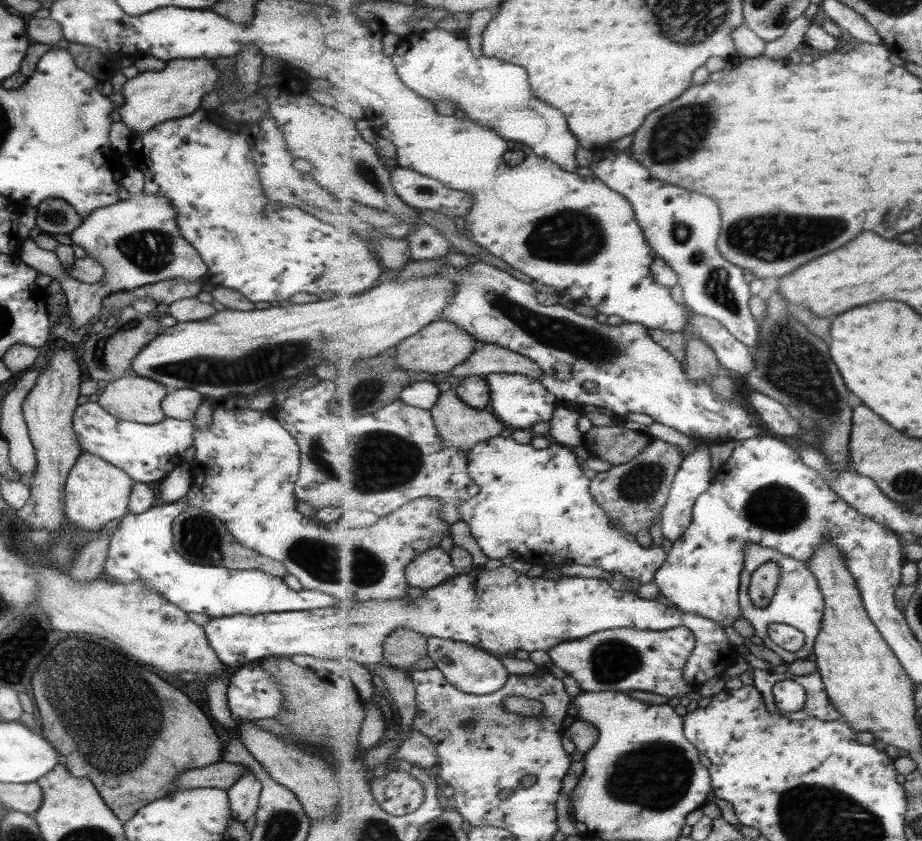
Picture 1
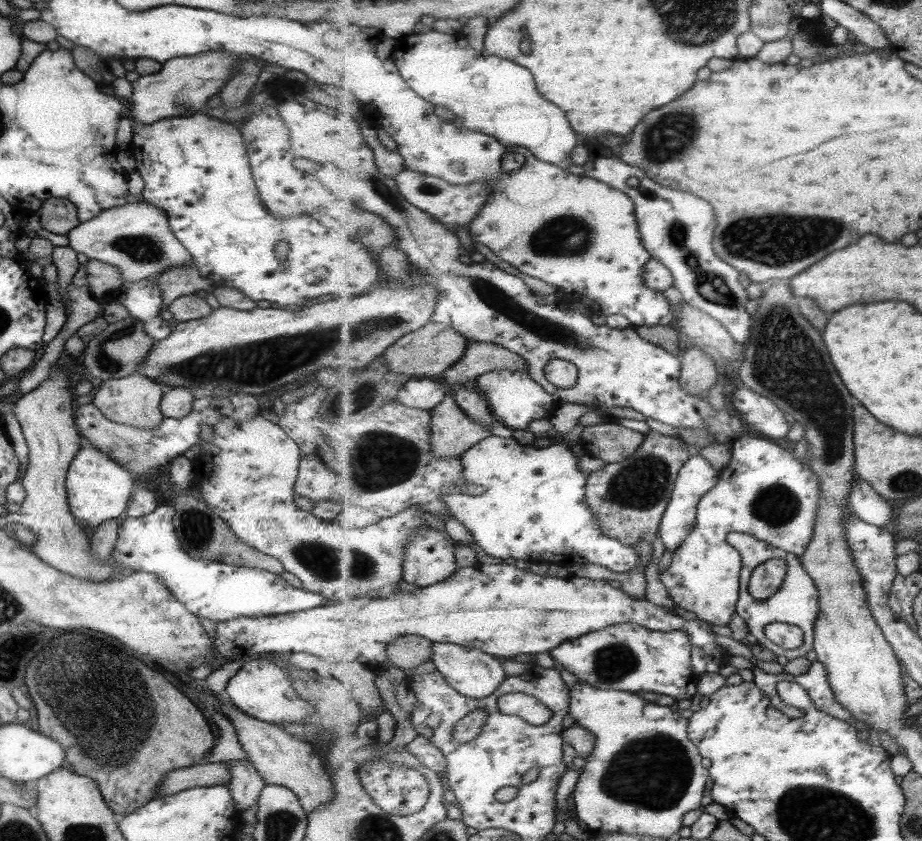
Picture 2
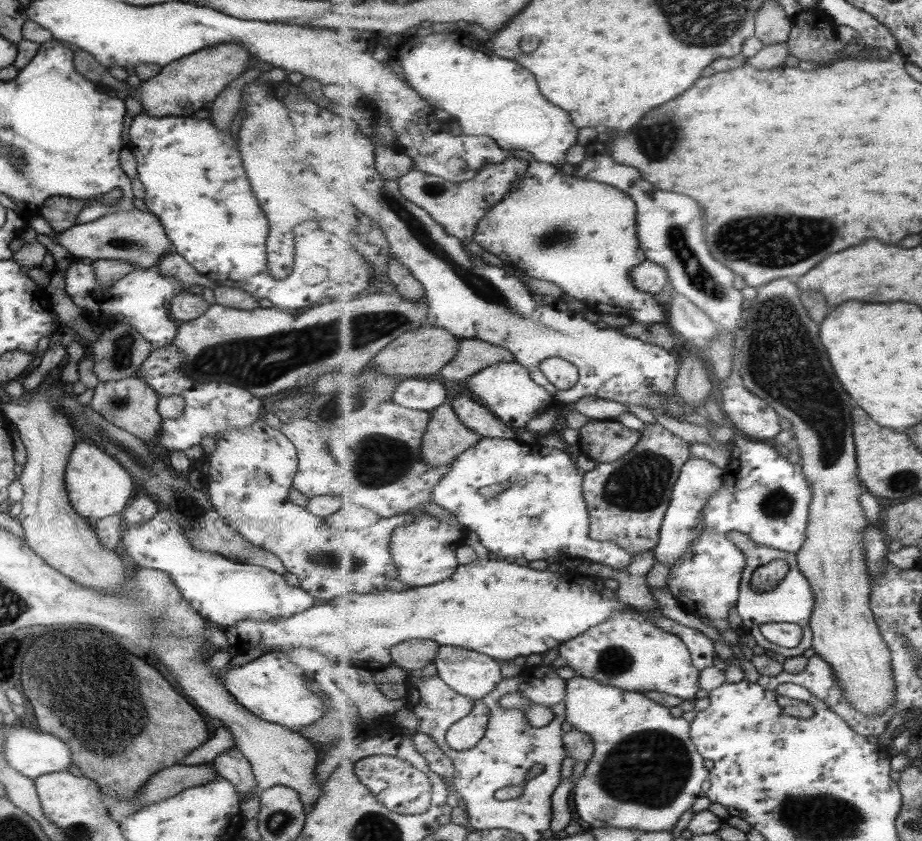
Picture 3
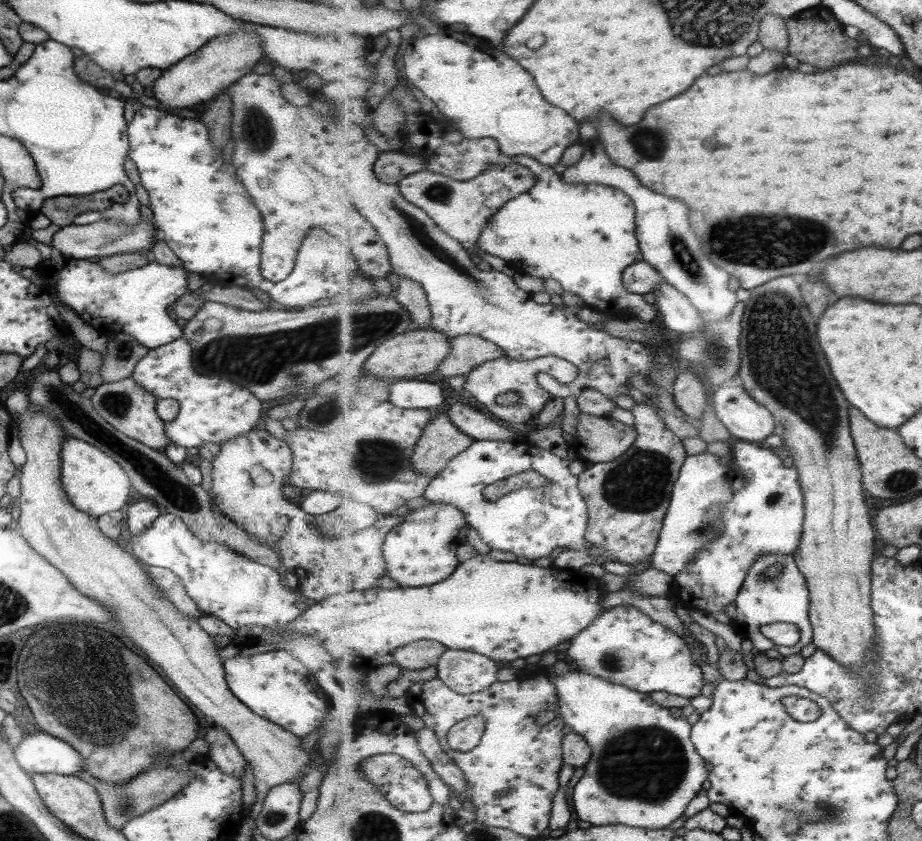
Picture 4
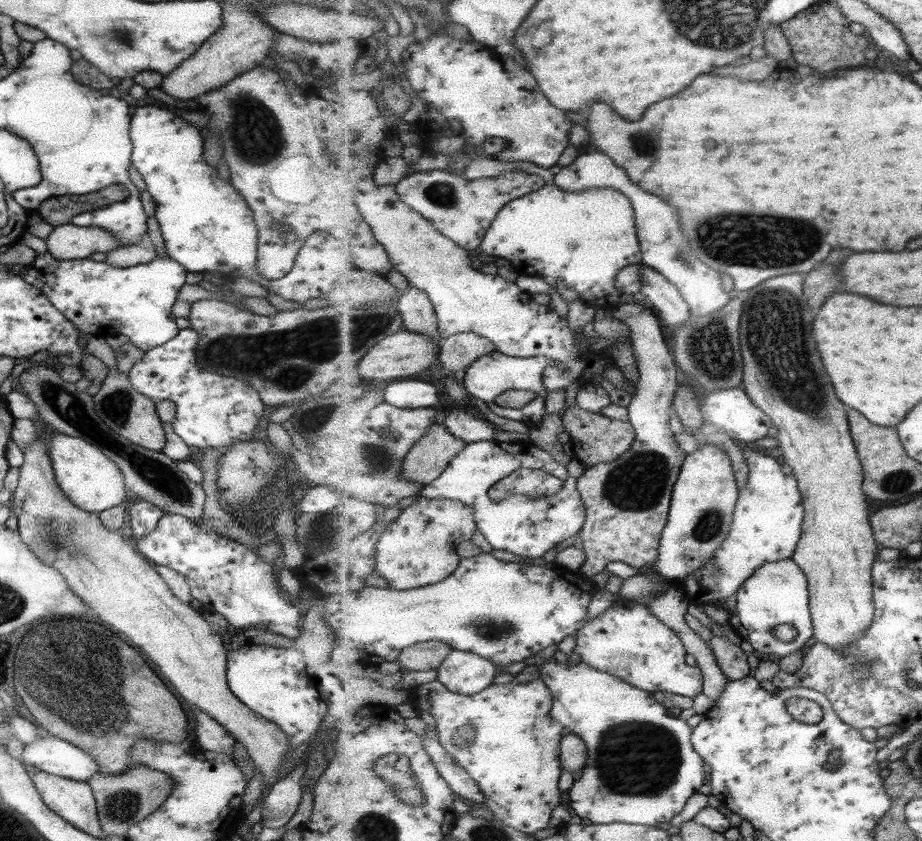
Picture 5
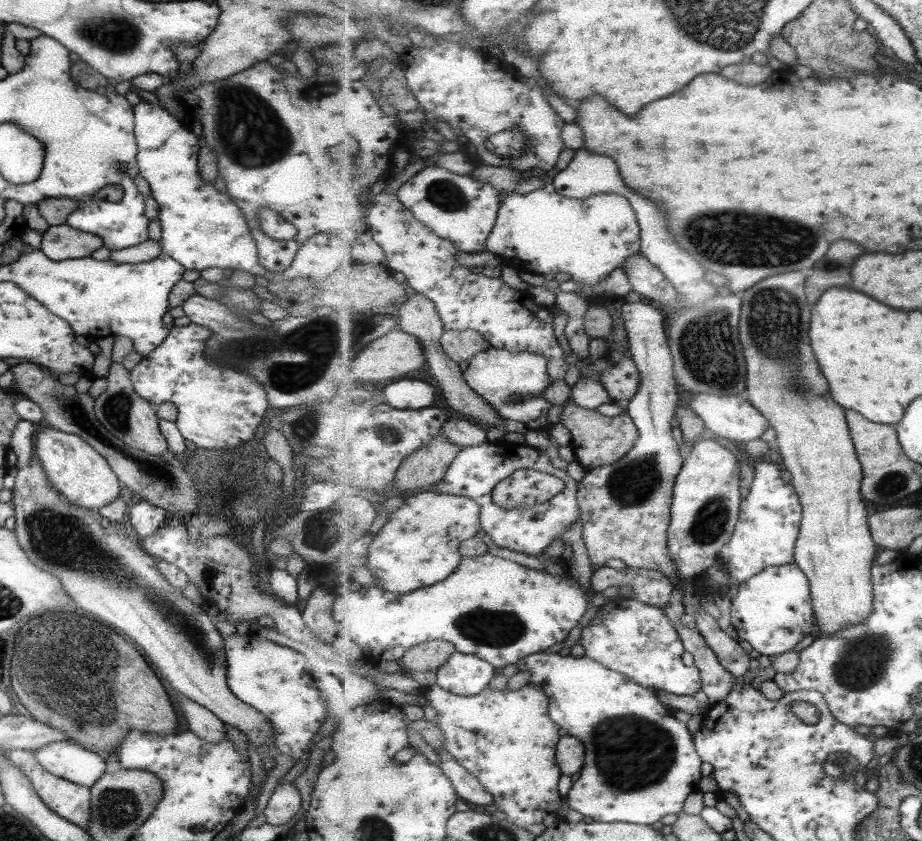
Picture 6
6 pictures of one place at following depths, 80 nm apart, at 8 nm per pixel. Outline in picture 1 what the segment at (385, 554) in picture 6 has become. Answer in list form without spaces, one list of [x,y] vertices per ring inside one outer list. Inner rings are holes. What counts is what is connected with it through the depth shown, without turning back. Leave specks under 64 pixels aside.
[[[438,546],[419,553],[418,557],[415,557],[413,562],[410,562],[406,568],[408,583],[412,586],[418,586],[424,590],[443,584],[443,582],[454,577],[459,572],[459,568],[454,565],[450,551],[443,551]]]

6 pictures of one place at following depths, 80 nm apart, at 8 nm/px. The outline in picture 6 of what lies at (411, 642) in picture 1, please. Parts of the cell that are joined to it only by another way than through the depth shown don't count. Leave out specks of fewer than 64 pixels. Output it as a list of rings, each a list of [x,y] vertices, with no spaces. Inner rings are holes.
[[[439,639],[437,641],[427,641],[422,645],[413,647],[404,654],[402,662],[405,672],[429,672],[437,671],[440,666],[446,664],[457,649],[451,642]]]

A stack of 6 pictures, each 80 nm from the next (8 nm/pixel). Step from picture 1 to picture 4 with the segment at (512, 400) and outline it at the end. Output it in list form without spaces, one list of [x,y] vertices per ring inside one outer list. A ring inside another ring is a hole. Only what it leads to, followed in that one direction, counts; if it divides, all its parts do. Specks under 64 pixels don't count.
[[[510,357],[499,358],[499,360],[485,362],[471,374],[467,374],[464,389],[504,423],[525,425],[529,420],[535,420],[552,398],[552,395],[538,384],[540,374],[551,375],[563,386],[569,386],[577,380],[579,368],[575,364],[558,357],[543,357],[531,362],[519,361]],[[509,392],[516,393],[519,400],[511,406],[497,404],[497,396]]]

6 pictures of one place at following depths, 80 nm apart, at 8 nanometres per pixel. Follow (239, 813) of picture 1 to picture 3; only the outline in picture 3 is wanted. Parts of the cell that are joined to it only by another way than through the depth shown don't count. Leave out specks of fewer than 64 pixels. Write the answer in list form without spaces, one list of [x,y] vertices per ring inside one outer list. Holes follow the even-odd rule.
[[[223,749],[212,758],[212,768],[219,777],[228,780],[238,792],[240,802],[245,793],[256,791],[256,782],[250,769],[248,760],[236,749]]]

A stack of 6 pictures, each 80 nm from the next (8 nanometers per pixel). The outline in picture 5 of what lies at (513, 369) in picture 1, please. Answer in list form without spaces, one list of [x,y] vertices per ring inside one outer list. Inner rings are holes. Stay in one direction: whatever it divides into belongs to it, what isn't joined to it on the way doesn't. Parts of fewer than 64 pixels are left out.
[[[474,332],[445,337],[442,343],[439,366],[445,373],[465,372],[479,358],[498,351],[491,339]]]

